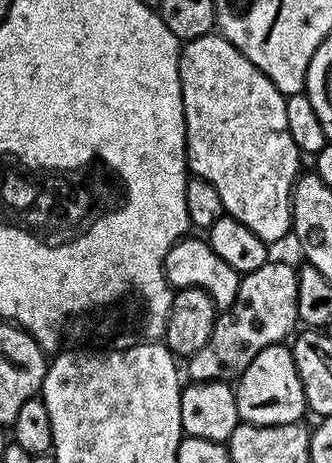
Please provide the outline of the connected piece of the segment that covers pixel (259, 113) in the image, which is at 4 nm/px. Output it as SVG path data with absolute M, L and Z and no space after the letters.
M215 32L208 33L202 39L183 42L180 50L180 86L182 87L182 103L186 119L188 168L191 176L206 179L206 183L214 183L214 191L218 191L218 196L222 198L225 214L238 219L246 227L250 227L250 231L254 231L254 235L258 235L258 239L262 239L266 243L273 243L272 241L280 241L284 236L289 236L292 228L292 187L302 172L302 166L300 166L302 154L294 143L294 139L290 139L290 127L286 127L285 94L277 91L269 77L262 71L258 71L258 67L254 67L254 63L250 63L250 59L246 59L246 55L242 55L226 38Z

